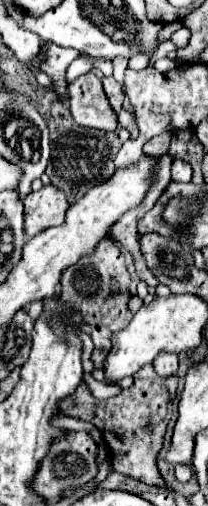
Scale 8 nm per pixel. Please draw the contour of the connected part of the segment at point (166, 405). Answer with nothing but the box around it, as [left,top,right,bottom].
[59,365,177,485]

